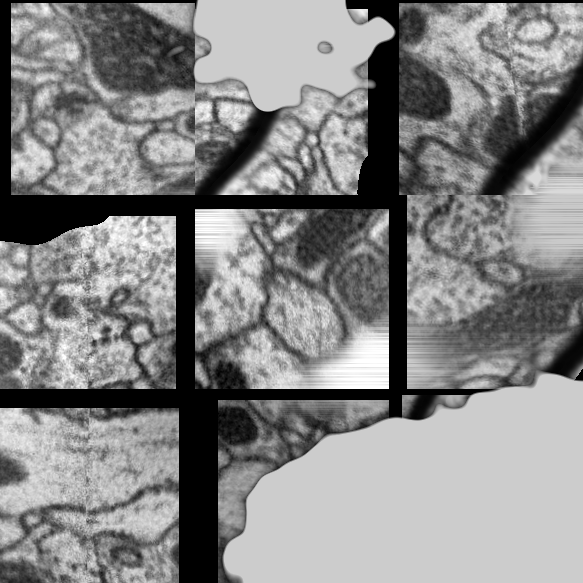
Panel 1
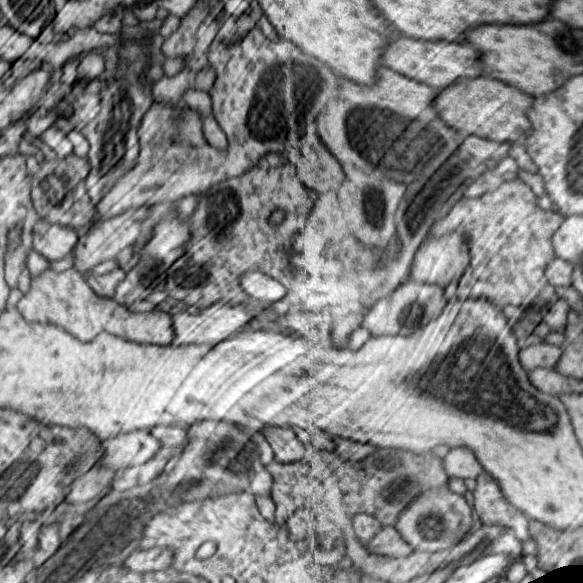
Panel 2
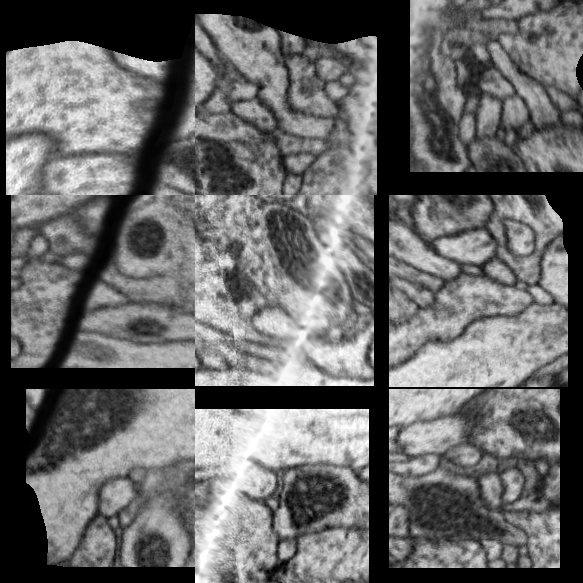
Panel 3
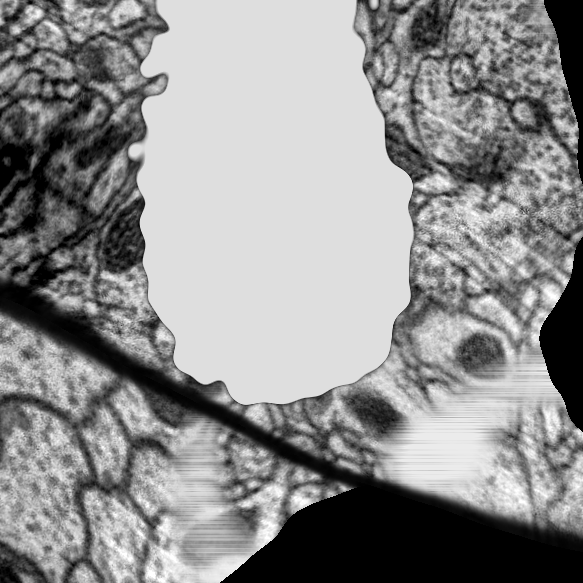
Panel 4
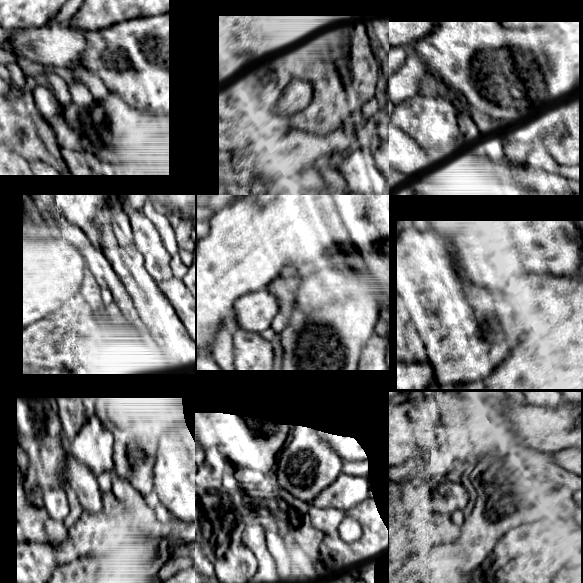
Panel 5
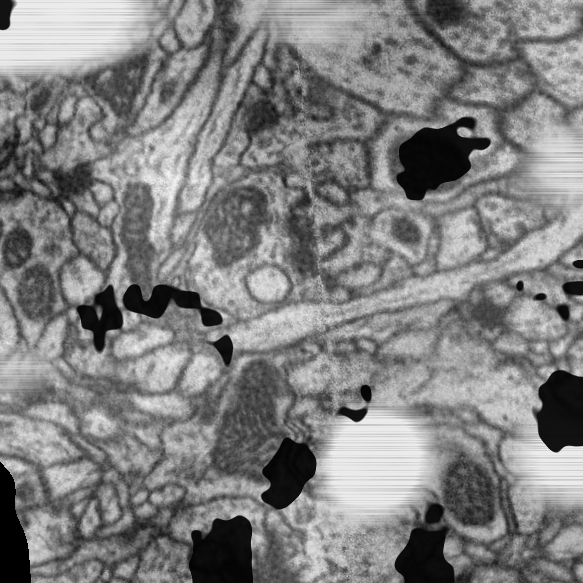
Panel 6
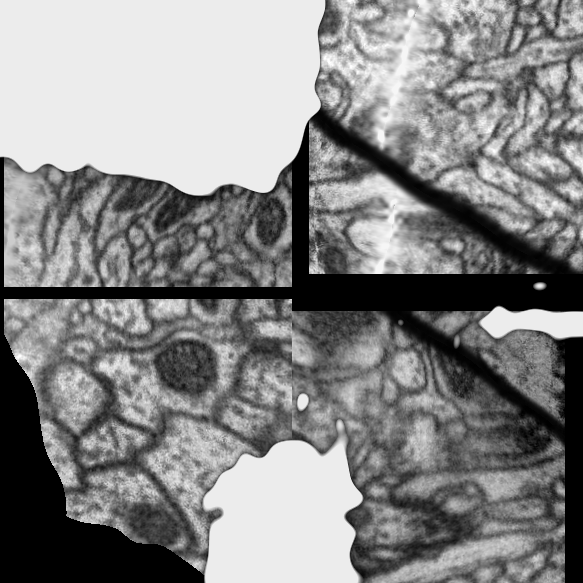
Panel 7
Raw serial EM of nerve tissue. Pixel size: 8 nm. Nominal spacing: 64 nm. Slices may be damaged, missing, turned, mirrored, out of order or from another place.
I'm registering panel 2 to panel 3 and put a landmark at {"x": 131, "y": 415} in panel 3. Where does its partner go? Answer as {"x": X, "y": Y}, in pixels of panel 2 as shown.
{"x": 445, "y": 393}

